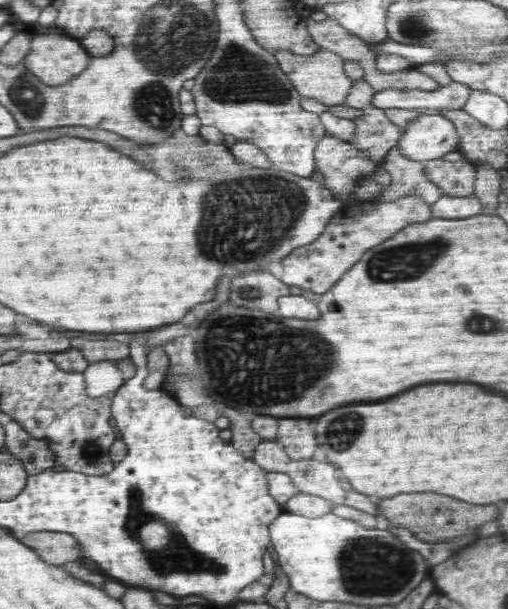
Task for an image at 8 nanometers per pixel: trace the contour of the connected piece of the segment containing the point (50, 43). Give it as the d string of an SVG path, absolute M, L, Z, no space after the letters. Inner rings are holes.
M38 35L21 61L35 77L49 87L69 84L91 62L81 42L64 35Z

